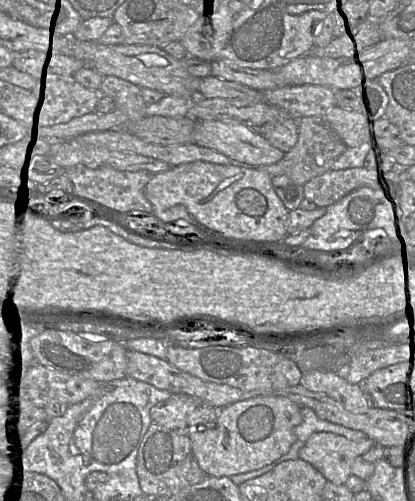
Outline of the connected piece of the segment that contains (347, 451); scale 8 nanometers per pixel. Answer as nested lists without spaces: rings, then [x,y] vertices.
[[[316,432],[300,448],[298,458],[312,465],[327,481],[343,485],[351,475],[350,467],[355,458],[373,445],[368,438],[352,441],[333,433]]]

